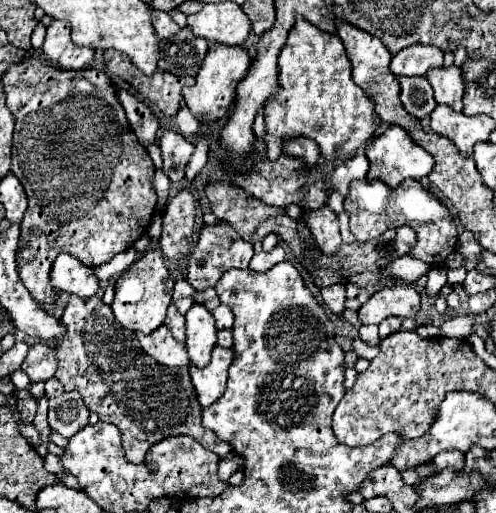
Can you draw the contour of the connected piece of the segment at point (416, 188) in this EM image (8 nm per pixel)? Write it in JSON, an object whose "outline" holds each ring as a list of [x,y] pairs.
{"outline":[[[404,179],[396,189],[386,187],[382,181],[354,181],[348,197],[344,199],[344,211],[350,215],[350,229],[356,241],[376,239],[378,231],[386,231],[390,227],[412,227],[418,235],[418,243],[410,249],[410,257],[432,267],[442,265],[458,243],[458,231],[452,213],[414,179]]]}

